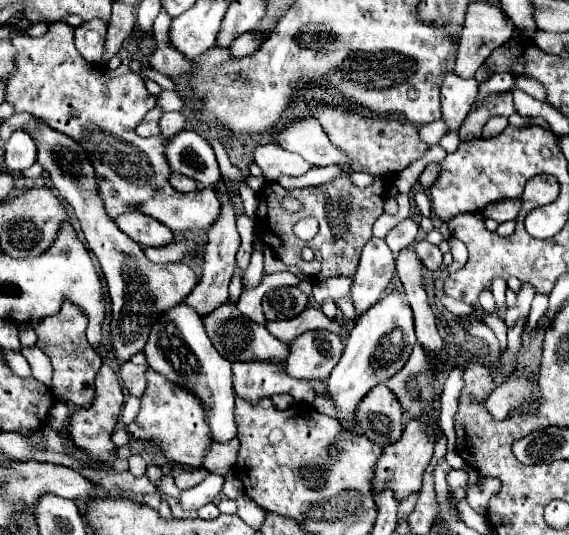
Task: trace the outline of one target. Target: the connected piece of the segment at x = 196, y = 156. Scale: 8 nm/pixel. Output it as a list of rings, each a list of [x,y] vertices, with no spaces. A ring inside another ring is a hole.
[[[183,129],[169,137],[165,141],[165,157],[173,173],[191,177],[207,187],[221,181],[215,153],[207,139],[197,131]]]

